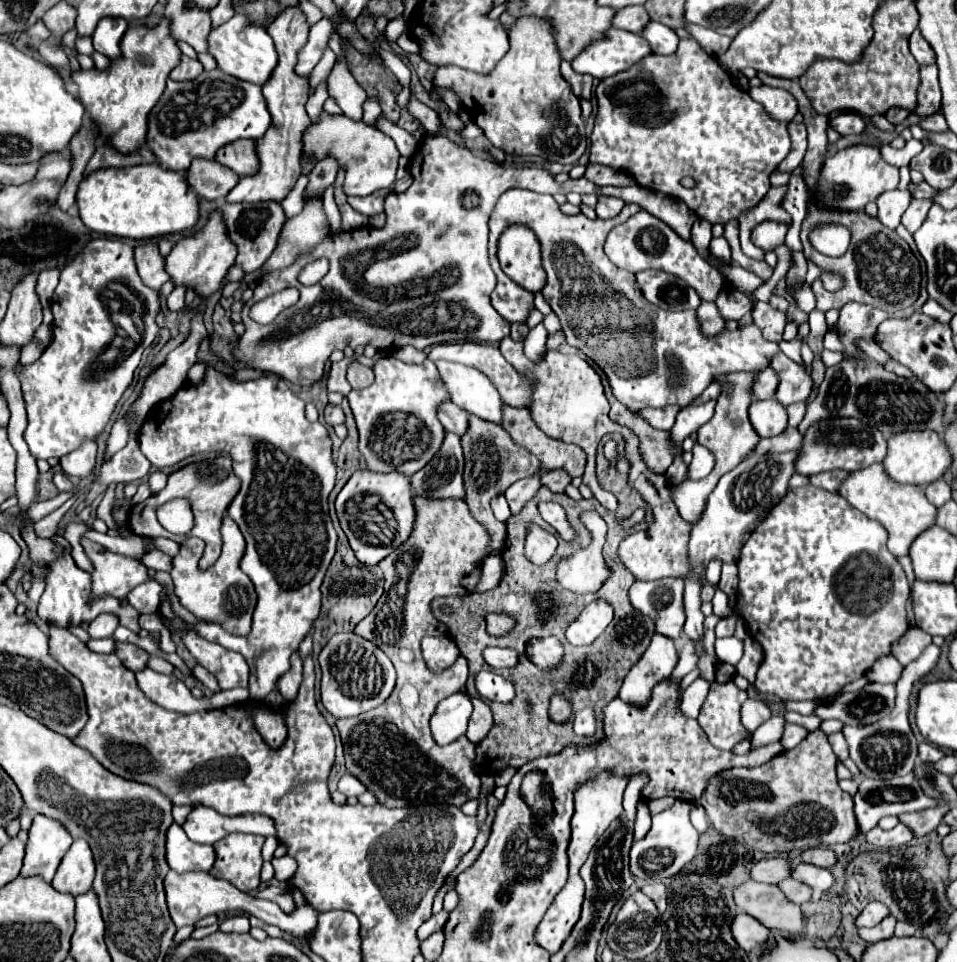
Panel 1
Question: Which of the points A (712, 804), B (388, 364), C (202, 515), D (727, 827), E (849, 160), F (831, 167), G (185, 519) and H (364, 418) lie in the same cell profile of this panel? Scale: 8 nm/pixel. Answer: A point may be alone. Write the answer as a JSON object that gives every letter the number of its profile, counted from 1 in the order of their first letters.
{"A":1,"B":2,"C":3,"D":1,"E":4,"F":4,"G":5,"H":2}

